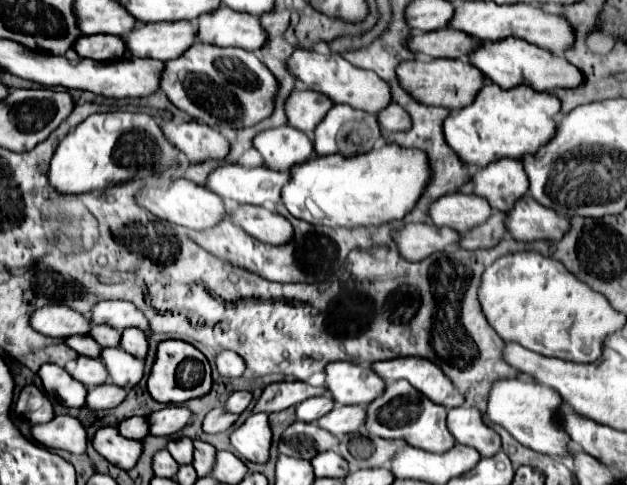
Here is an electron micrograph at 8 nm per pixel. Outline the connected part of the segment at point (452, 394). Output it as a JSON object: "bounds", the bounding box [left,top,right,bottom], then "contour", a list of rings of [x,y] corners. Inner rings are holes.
{"bounds":[371,358,463,408],"contour":[[[395,358],[385,362],[373,362],[371,370],[383,378],[385,382],[401,380],[405,378],[415,390],[425,394],[431,402],[455,408],[463,404],[461,394],[451,386],[449,378],[441,374],[439,366],[433,366],[433,362],[425,362],[425,358]]]}

